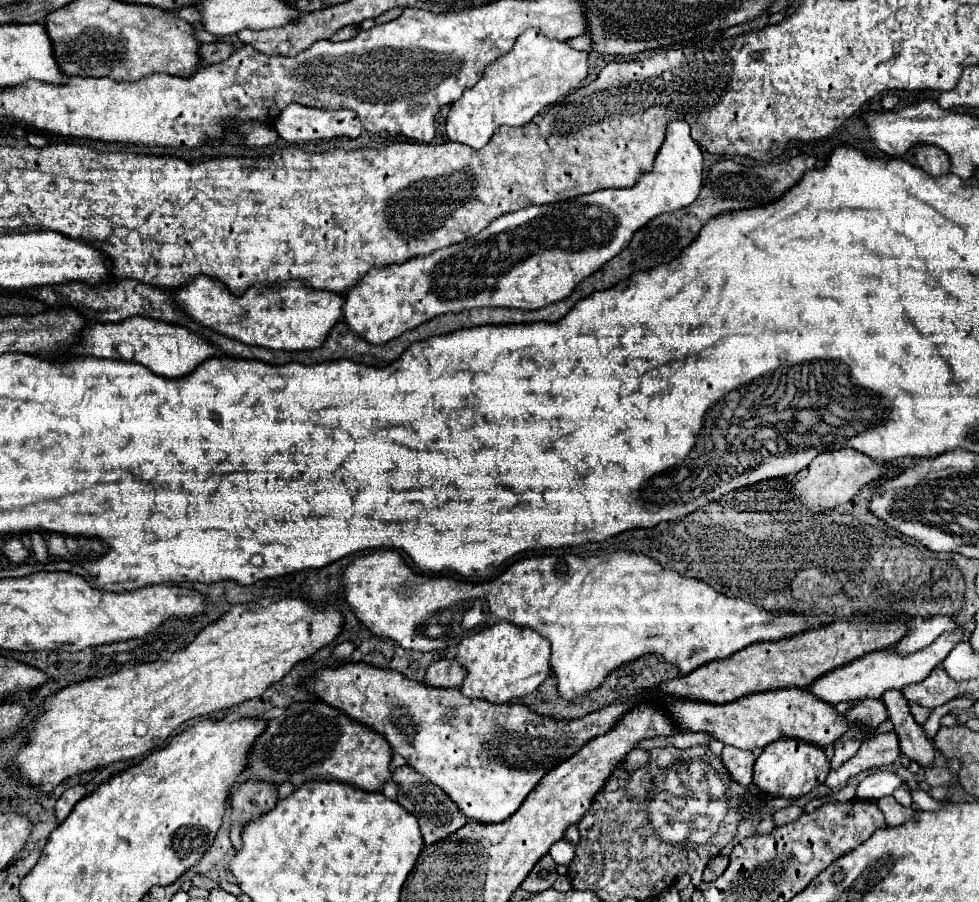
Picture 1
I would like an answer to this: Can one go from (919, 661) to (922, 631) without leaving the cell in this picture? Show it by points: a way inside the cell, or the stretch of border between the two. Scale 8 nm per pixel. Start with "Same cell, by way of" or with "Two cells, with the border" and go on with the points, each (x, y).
Two cells, with the border (894, 646), (900, 654), (911, 654), (932, 645), (932, 642), (940, 634), (955, 630), (958, 626)

